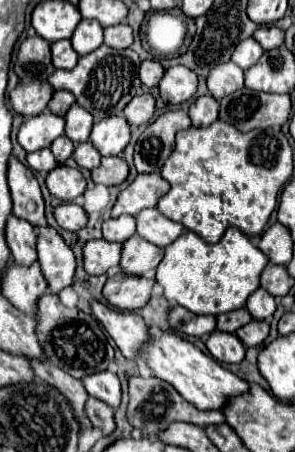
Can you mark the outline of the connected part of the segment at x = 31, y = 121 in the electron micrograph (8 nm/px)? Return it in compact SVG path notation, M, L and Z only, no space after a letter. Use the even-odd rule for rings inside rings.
M44 110L38 116L28 118L18 132L18 142L26 152L50 148L50 144L64 134L64 118Z

